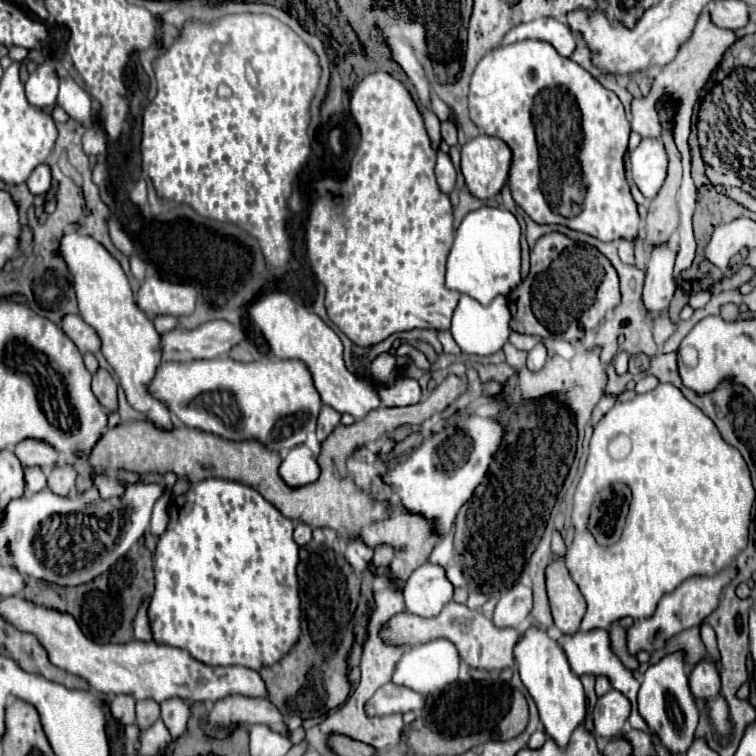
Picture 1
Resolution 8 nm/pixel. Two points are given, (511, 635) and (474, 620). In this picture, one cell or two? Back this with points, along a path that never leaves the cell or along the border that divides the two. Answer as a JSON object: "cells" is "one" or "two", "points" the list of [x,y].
{"cells":"one","points":[[509,636]]}

